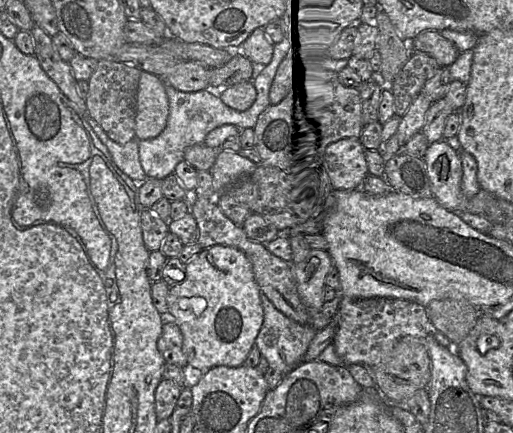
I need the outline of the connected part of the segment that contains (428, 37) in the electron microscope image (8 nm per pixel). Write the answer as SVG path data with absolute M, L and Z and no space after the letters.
M439 31L421 32L408 43L414 50L425 52L432 56L440 67L449 67L460 54L455 45L445 39Z

